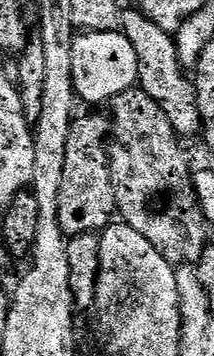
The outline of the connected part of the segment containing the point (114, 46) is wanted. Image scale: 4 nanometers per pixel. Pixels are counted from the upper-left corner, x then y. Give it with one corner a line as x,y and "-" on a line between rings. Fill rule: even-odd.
120,31
112,32
86,32
76,37
77,41
72,41
72,52
70,54
71,74
73,78
73,91
78,97
81,96
89,104
101,104
110,102
120,92
127,91
137,84
137,58
135,50
132,49
131,42

